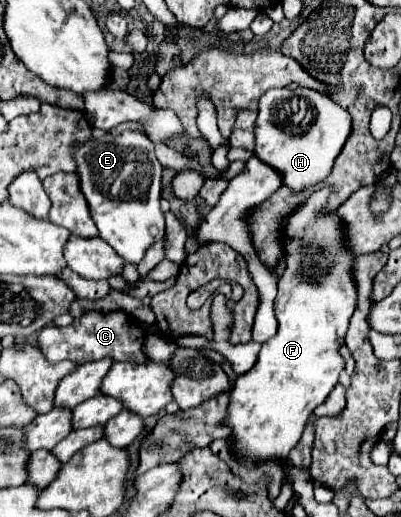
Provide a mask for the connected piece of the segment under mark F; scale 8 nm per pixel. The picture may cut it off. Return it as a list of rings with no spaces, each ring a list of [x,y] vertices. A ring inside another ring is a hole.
[[[328,188],[314,192],[310,200],[294,210],[292,218],[288,218],[282,254],[284,258],[288,258],[288,262],[282,278],[278,280],[278,296],[274,302],[278,332],[274,338],[262,344],[262,350],[252,370],[236,378],[234,388],[230,390],[228,414],[222,422],[232,430],[230,448],[238,460],[266,462],[288,458],[290,450],[298,444],[308,418],[328,398],[338,382],[340,370],[344,368],[338,346],[344,342],[350,318],[356,308],[356,284],[352,278],[354,260],[348,258],[348,254],[344,254],[344,246],[340,246],[340,230],[336,230],[336,218],[332,218],[332,212],[324,216],[318,214],[318,210],[324,208],[328,194]]]

